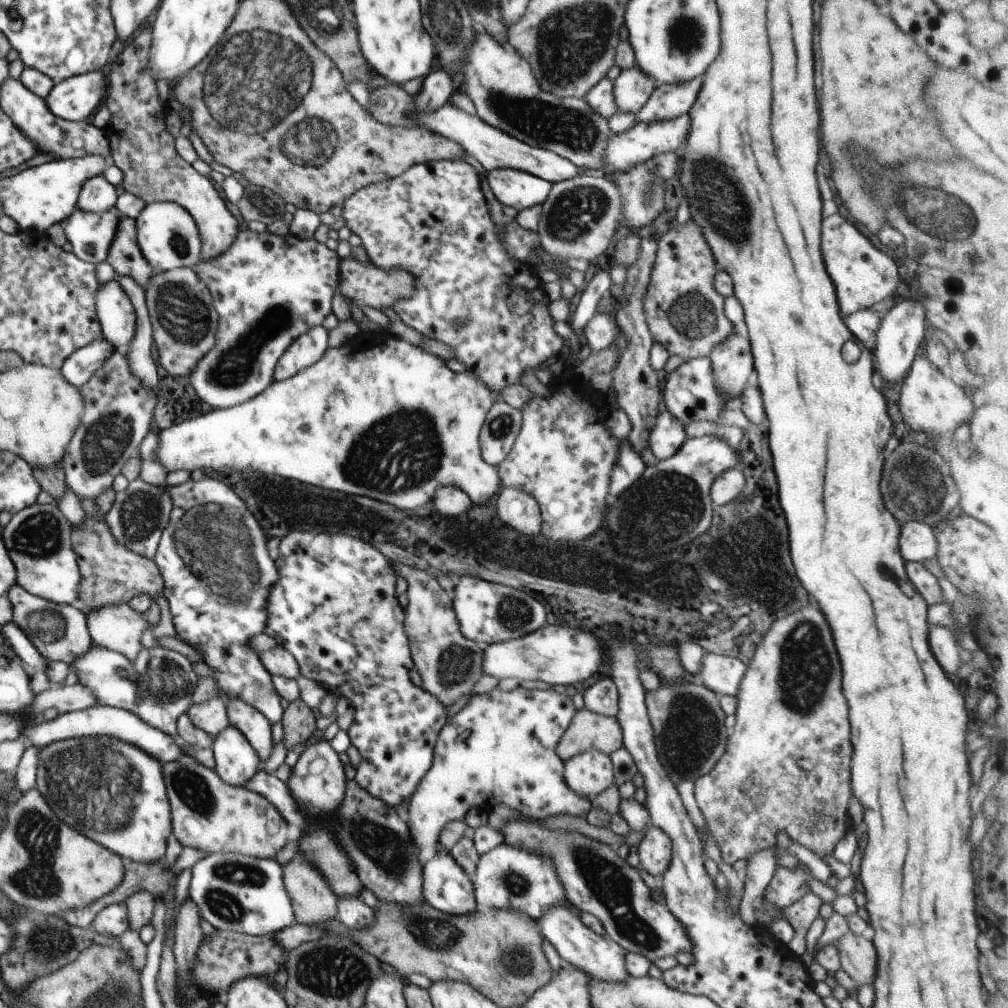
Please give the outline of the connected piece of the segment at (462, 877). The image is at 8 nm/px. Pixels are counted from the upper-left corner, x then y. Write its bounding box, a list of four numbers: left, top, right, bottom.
[423,852,476,915]

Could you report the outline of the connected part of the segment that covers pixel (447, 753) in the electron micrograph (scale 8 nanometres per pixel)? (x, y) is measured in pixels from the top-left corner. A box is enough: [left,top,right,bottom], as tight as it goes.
[405,687,593,850]

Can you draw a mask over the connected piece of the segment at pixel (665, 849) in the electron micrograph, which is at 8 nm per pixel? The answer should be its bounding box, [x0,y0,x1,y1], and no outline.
[637,826,673,879]

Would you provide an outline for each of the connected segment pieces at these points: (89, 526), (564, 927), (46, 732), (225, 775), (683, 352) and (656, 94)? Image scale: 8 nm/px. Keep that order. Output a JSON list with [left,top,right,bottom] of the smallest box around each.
[[71,487,164,614],[538,907,630,983],[23,704,186,764],[212,725,263,787],[643,220,735,361],[636,78,702,123]]

